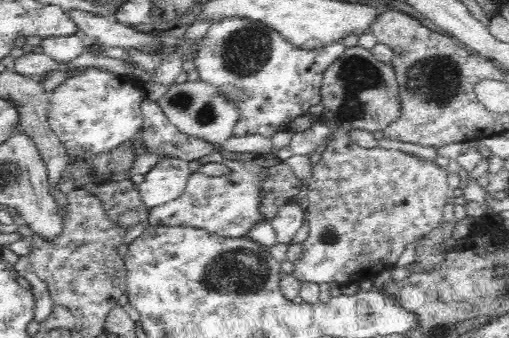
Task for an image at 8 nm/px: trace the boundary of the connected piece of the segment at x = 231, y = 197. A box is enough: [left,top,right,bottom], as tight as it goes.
[149,157,266,238]

